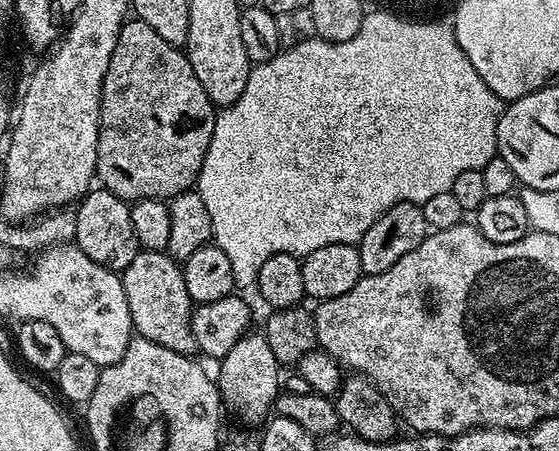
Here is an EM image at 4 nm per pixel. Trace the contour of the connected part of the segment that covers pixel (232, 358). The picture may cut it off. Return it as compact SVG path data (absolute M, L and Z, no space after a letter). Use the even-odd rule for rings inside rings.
M250 330L238 342L234 342L230 354L218 361L220 376L218 387L223 407L228 408L240 420L259 425L269 419L277 396L282 392L282 365L270 350L263 331ZM260 420L260 421L259 421Z

